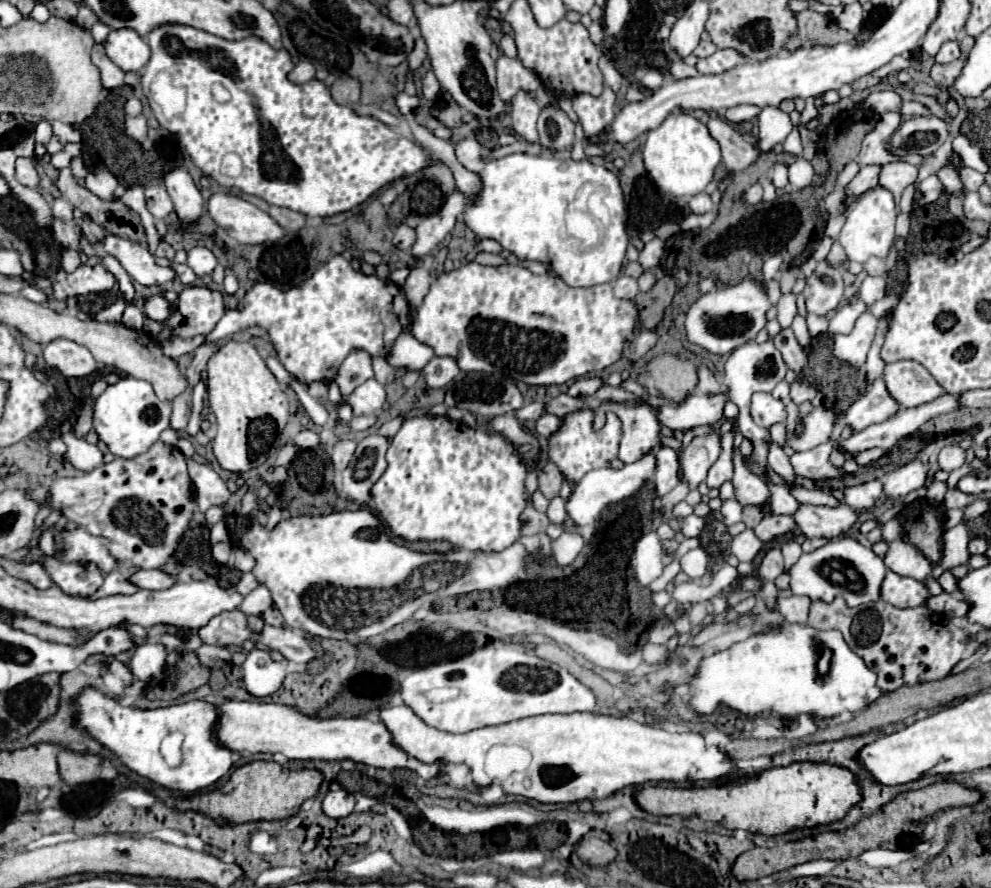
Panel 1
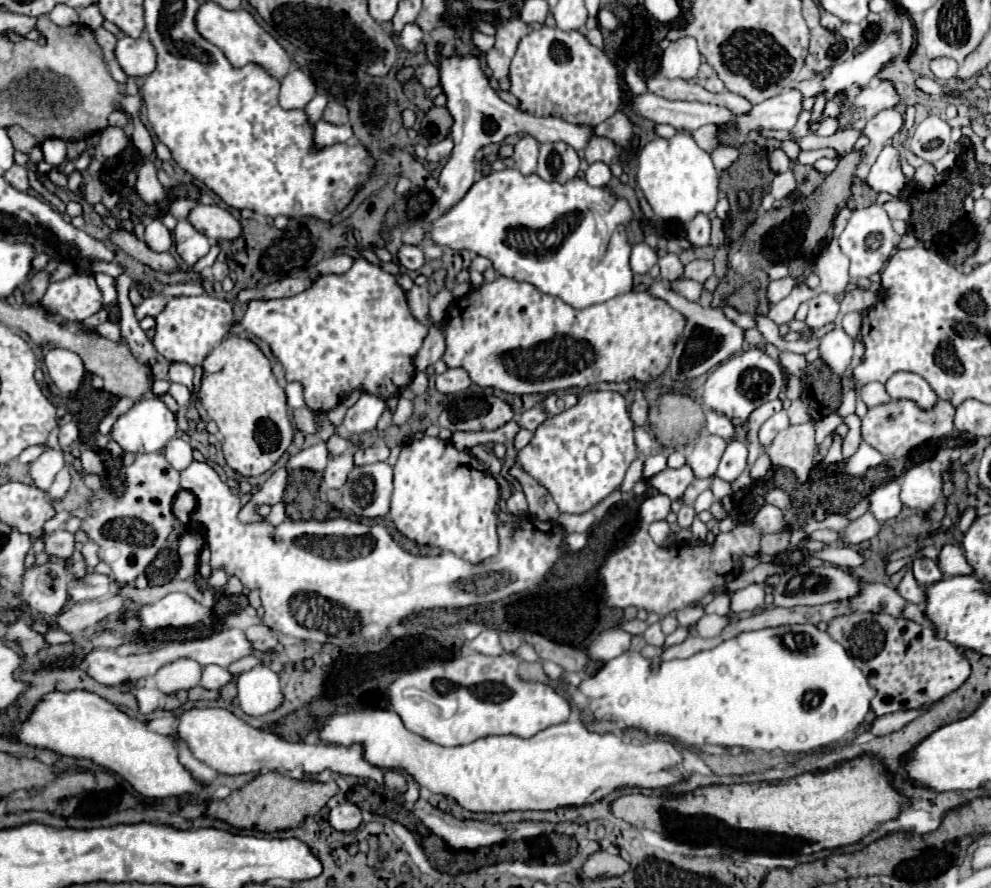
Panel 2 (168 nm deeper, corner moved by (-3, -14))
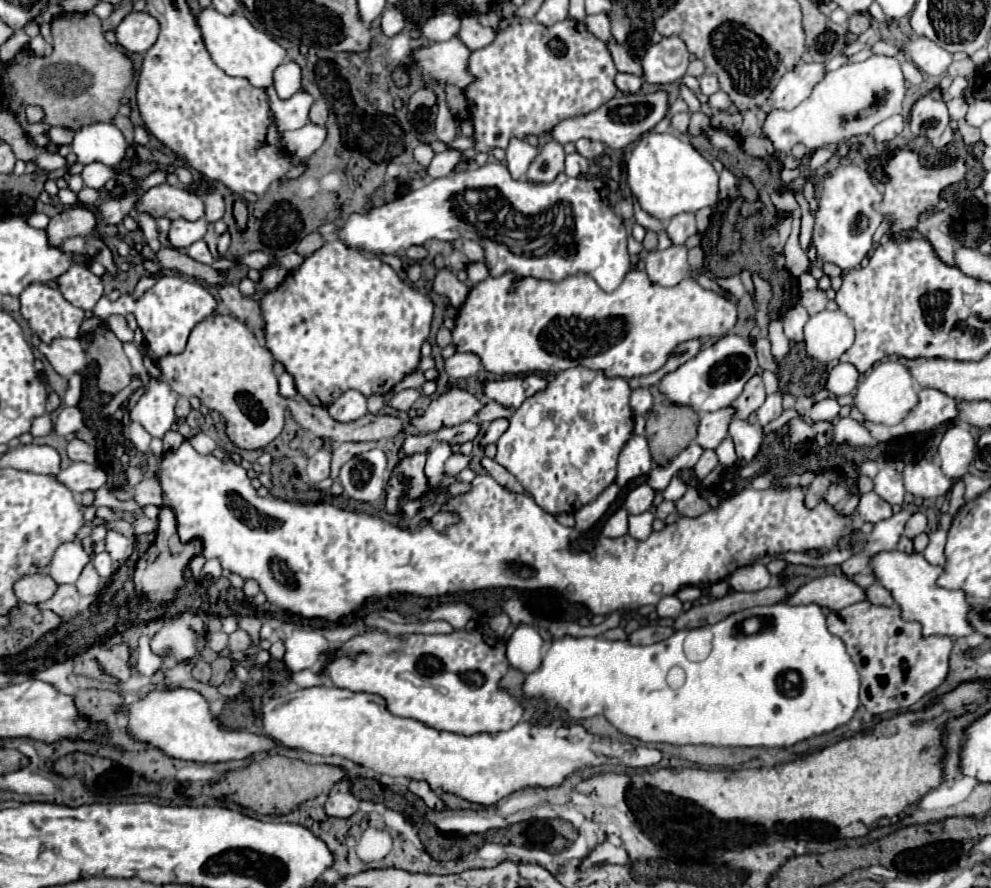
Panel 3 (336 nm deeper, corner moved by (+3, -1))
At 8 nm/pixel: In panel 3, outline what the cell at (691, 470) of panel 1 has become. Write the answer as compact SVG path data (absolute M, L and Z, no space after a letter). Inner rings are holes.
M722 409L714 413L706 413L700 419L696 443L702 449L716 449L728 435L728 423L732 417L732 409Z

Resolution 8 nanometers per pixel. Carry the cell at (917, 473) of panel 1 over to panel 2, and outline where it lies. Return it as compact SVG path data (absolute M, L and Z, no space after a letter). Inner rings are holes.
M918 464L906 470L900 478L900 486L900 500L904 502L904 506L916 510L932 508L942 496L942 478L938 478L928 468L928 464Z

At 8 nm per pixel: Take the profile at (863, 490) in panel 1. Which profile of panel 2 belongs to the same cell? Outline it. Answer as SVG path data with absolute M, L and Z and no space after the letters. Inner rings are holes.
M896 480L876 488L870 494L870 512L878 518L878 520L890 520L896 518L902 510L902 502L900 502L900 484Z

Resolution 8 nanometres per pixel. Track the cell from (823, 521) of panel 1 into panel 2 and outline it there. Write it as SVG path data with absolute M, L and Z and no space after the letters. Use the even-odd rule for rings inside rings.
M866 512L866 514L860 516L858 520L850 522L850 526L848 526L844 532L840 532L840 542L860 544L860 542L864 542L864 540L874 538L880 530L882 530L882 522L876 520L870 512Z

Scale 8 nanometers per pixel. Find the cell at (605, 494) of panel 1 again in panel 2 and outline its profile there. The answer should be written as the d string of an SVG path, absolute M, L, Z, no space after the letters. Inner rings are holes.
M684 464L682 468L666 468L660 474L656 474L654 478L650 478L648 482L638 482L634 488L634 494L640 496L646 492L648 486L654 486L660 494L666 494L670 500L678 500L682 498L684 490L688 488L688 484L694 480L694 472L688 464Z

